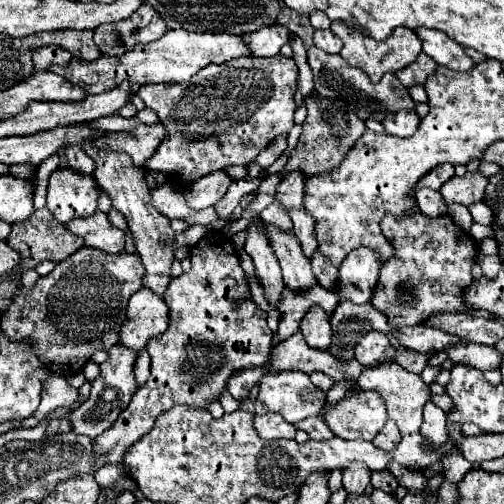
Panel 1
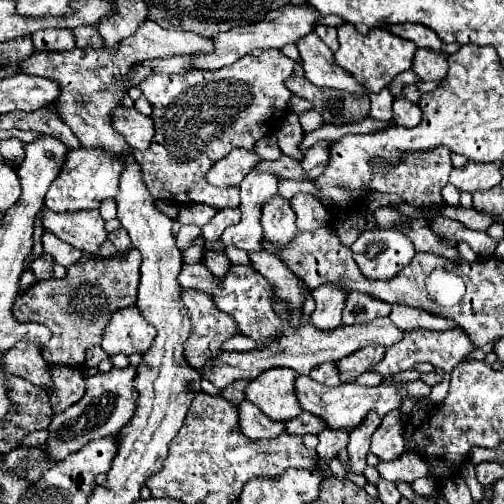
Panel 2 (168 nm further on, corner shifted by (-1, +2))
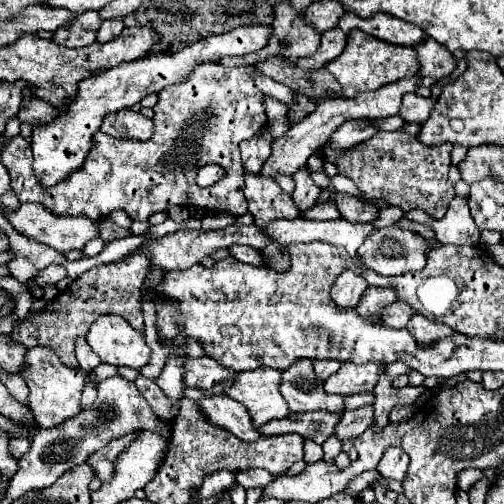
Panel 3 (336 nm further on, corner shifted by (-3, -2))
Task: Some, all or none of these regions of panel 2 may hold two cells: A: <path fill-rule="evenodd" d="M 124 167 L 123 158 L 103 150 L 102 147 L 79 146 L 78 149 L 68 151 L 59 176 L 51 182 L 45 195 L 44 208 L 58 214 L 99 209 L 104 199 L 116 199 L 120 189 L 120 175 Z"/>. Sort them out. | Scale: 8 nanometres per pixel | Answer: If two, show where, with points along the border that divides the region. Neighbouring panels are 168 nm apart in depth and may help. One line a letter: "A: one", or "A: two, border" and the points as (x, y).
A: one

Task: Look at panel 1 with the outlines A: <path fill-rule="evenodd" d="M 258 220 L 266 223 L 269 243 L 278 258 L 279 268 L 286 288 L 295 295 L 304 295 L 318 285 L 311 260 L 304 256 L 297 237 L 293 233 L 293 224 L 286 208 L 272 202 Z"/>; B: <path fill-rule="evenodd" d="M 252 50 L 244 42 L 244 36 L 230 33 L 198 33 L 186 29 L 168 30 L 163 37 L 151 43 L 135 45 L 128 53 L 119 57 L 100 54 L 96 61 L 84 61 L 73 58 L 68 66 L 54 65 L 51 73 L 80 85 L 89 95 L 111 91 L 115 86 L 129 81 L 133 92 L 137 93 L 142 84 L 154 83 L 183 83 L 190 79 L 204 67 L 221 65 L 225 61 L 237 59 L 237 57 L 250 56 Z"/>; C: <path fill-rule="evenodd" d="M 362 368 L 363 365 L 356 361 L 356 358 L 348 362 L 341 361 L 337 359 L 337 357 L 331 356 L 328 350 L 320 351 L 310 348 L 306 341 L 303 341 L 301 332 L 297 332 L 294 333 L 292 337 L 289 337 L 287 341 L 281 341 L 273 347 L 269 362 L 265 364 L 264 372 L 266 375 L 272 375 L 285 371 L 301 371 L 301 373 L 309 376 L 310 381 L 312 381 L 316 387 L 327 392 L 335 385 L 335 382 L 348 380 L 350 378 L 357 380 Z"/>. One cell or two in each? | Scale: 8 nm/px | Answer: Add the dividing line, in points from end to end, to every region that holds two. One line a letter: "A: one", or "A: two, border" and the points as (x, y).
A: two, border (266, 225), (270, 223), (274, 227), (292, 233)
B: one
C: two, border (308, 375), (315, 371), (325, 372), (335, 381)

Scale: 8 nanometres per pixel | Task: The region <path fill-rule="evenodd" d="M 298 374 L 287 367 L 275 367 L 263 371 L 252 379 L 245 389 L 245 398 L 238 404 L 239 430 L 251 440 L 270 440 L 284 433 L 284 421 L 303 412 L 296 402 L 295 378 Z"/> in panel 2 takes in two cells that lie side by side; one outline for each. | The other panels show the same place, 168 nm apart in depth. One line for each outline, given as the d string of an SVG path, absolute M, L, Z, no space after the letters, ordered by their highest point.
M287 367L263 371L245 389L245 398L259 407L273 421L288 421L303 412L296 402L295 378L298 374Z
M246 398L238 404L239 430L251 440L270 440L284 433L284 422L273 421Z

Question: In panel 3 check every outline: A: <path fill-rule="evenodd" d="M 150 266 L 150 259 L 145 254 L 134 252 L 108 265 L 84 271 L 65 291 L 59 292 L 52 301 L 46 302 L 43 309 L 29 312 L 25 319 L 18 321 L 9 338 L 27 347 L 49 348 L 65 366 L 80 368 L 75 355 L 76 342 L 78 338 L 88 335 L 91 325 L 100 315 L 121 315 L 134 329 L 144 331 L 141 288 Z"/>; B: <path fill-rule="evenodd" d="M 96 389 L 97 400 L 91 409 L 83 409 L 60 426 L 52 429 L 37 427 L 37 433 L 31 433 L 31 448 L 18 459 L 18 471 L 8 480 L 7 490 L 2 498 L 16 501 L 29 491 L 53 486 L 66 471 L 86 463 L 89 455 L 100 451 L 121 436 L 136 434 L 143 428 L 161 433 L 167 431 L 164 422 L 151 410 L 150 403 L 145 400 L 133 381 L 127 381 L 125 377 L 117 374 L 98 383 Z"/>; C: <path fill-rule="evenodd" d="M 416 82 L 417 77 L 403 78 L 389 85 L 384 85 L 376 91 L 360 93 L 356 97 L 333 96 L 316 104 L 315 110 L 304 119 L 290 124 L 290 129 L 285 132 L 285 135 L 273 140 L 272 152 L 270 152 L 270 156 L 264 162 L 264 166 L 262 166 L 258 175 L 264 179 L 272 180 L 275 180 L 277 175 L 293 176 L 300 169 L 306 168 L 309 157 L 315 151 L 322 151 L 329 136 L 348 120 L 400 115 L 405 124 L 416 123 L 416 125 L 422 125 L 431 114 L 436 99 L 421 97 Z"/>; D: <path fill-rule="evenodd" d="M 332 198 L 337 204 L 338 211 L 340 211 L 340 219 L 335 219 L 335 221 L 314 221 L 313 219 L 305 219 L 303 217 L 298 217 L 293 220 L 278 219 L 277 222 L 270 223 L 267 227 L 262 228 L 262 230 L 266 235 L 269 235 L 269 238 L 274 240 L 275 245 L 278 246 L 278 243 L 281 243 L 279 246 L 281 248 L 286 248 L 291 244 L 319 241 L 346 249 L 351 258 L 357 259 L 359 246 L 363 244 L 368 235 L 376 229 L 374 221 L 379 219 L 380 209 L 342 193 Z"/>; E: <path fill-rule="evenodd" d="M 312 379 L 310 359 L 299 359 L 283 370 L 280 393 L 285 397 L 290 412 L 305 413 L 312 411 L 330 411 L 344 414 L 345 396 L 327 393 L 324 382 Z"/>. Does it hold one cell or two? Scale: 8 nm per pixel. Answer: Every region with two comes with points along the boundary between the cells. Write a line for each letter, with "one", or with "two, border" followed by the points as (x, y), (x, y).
A: one
B: one
C: two, border (418, 91), (407, 92), (401, 98), (398, 114)
D: two, border (341, 218), (346, 218), (353, 222), (373, 222)
E: one

